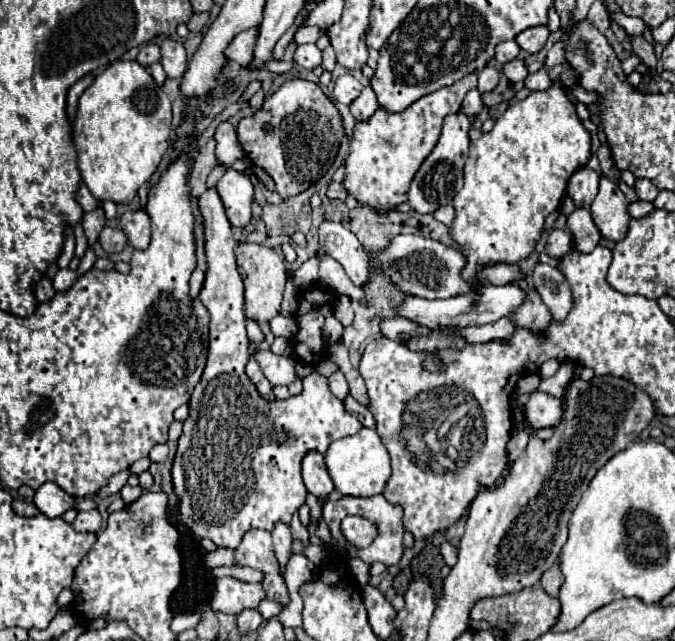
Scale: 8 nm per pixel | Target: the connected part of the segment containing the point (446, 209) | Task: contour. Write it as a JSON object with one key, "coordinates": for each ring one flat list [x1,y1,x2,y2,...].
{"coordinates":[[443,205,443,207,439,207,439,209,433,213,433,217,435,217,437,221,445,223,445,225,449,225,449,223,453,221,453,215,455,215,455,209,453,209,451,205]]}

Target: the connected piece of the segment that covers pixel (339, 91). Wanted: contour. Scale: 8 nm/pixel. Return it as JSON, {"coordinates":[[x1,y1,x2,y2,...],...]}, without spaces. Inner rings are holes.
{"coordinates":[[347,73,335,81,333,97,335,97,335,101,339,101,343,105,351,105,361,95,361,89,363,89,363,85,353,75]]}

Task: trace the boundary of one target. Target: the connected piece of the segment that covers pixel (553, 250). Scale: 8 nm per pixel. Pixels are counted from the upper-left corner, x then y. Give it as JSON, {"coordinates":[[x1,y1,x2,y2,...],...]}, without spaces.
{"coordinates":[[553,229,547,237,547,245,545,245,545,251,549,257,555,257,555,259,561,259,565,257,569,251,573,249,573,237,569,231,563,231,563,229]]}

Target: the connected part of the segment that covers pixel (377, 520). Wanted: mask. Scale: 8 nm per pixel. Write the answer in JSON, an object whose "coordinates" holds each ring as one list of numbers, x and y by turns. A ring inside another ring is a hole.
{"coordinates":[[383,495,377,497,343,497,339,501,323,501,323,519,327,521,333,539,339,545,347,545,339,525,347,515,361,515,369,521,373,521,379,527,379,539,375,539,367,549,357,549,353,545,349,545,349,557,373,557,373,561,383,561,385,565,397,565,403,553,403,523,401,523,401,509,397,509,397,505,389,505,385,501]]}

